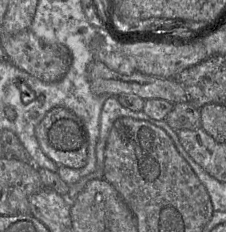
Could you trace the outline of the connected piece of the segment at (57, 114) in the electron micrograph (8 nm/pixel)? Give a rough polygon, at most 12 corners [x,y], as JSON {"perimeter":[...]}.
{"perimeter":[[54,107],[35,127],[43,153],[57,165],[87,162],[81,119]]}

